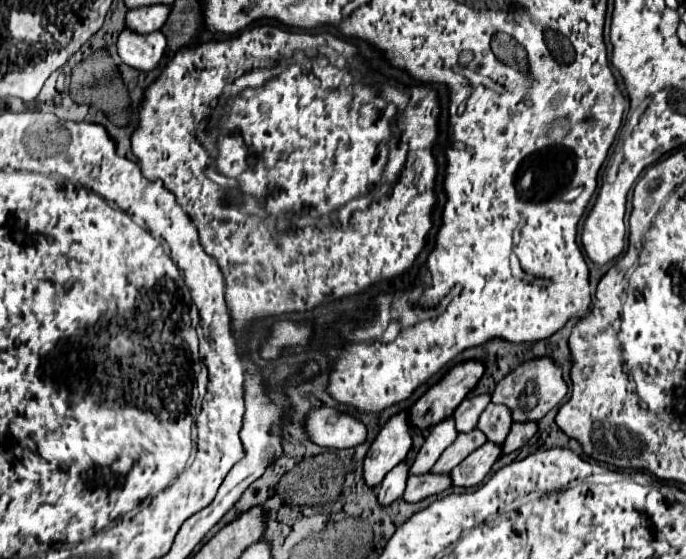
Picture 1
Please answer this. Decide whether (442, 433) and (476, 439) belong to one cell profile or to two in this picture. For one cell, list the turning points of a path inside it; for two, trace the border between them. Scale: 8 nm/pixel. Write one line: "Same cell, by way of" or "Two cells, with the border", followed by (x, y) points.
Two cells, with the border (430, 473), (431, 468), (433, 468), (435, 462), (439, 460), (441, 454), (443, 454), (443, 452), (457, 439), (458, 433)

